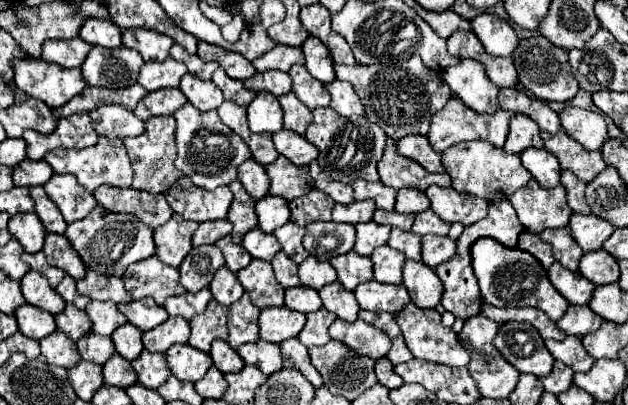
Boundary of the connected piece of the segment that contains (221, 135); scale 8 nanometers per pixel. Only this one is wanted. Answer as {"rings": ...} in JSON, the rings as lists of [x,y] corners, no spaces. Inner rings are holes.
{"rings":[[[185,103],[173,113],[177,119],[177,159],[175,167],[183,171],[201,189],[213,191],[219,185],[229,185],[237,179],[237,167],[251,159],[251,151],[243,145],[243,139],[235,135],[227,125],[219,121],[217,111],[199,111],[191,103]]]}

